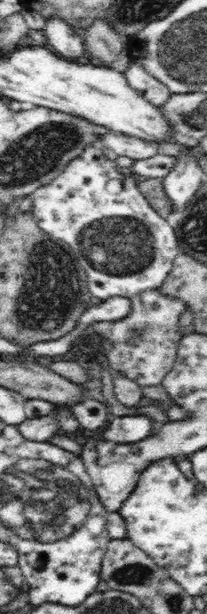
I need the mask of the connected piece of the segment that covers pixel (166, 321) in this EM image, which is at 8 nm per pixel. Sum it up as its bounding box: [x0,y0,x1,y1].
[93,289,189,386]

